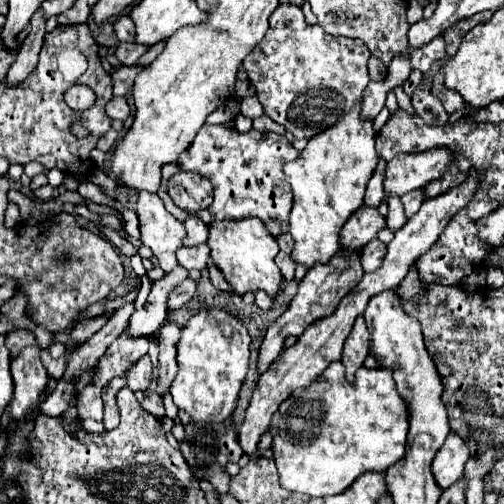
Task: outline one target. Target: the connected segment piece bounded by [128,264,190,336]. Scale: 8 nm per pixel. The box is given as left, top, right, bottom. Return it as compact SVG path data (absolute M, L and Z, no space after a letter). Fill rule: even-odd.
M178 264L172 272L164 274L164 278L154 282L144 308L134 312L130 318L128 328L130 328L132 336L150 336L152 332L156 332L162 326L162 322L166 320L166 314L168 314L168 296L176 288L176 284L180 284L182 280L188 278L188 274L190 272L186 268L180 268L180 264Z

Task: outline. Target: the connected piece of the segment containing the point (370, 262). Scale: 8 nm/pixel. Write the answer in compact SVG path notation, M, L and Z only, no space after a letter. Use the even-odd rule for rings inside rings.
M376 238L370 240L370 244L366 244L364 252L362 252L364 272L374 272L376 268L380 268L384 254L386 254L386 244L380 242L380 240L376 240Z

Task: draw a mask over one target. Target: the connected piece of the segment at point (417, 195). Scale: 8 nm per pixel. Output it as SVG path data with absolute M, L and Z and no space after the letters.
M416 188L414 192L408 192L408 194L402 196L402 204L404 204L404 214L406 214L406 218L410 218L412 214L418 212L418 208L420 208L422 202L424 202L424 198L426 198L426 196L422 196L422 188Z

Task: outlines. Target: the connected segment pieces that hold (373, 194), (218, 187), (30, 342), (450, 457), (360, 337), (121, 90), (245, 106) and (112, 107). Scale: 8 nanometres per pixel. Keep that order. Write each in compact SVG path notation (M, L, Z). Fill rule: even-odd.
M380 160L378 166L376 166L376 170L374 170L374 176L372 176L370 182L368 182L368 190L366 190L366 198L364 198L364 202L366 202L368 206L378 206L378 204L382 202L382 198L384 198L382 180L384 180L386 164L388 164L386 160Z
M204 124L196 134L192 146L186 152L182 152L176 162L162 166L162 184L156 194L162 198L166 210L174 218L184 222L188 216L192 216L192 212L184 212L168 198L166 184L168 178L178 170L198 172L210 180L214 188L214 202L210 204L210 208L196 212L194 216L204 220L204 224L210 224L214 220L240 220L240 218L256 216L266 224L272 236L278 236L288 232L288 214L294 198L282 168L286 162L296 160L298 156L300 152L280 134L272 134L272 132L262 134L258 130L238 134L236 130L228 130L224 126Z
M12 330L8 334L8 348L12 352L12 356L16 356L18 350L26 348L26 346L36 346L36 338L34 334L30 334L30 330Z
M450 432L450 436L446 438L444 446L438 450L438 456L432 462L434 478L438 480L438 486L442 490L450 488L464 474L462 468L468 456L470 450L466 448L466 442L456 432Z
M358 316L350 336L346 338L344 352L342 352L342 364L346 366L346 378L350 382L354 382L354 374L364 366L368 352L370 352L370 334L366 330L364 318Z
M138 64L116 68L114 74L112 74L112 80L114 80L114 96L126 96L132 90L134 80L136 80L136 76L142 70L144 70L144 66L138 66Z
M242 98L240 114L248 116L248 118L258 118L258 116L264 114L264 108L262 108L262 104L256 98Z
M112 98L106 106L106 114L114 120L126 120L132 114L132 110L126 98Z

